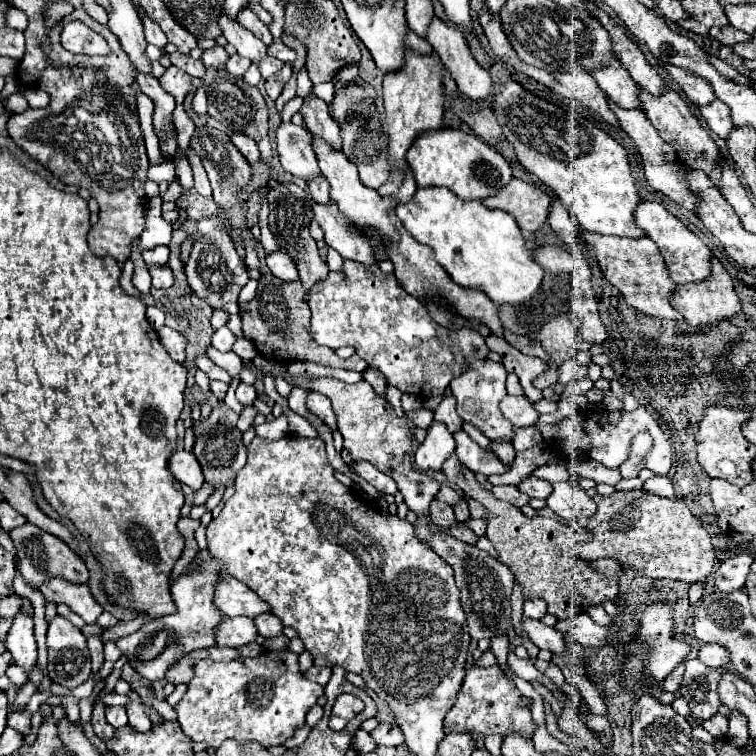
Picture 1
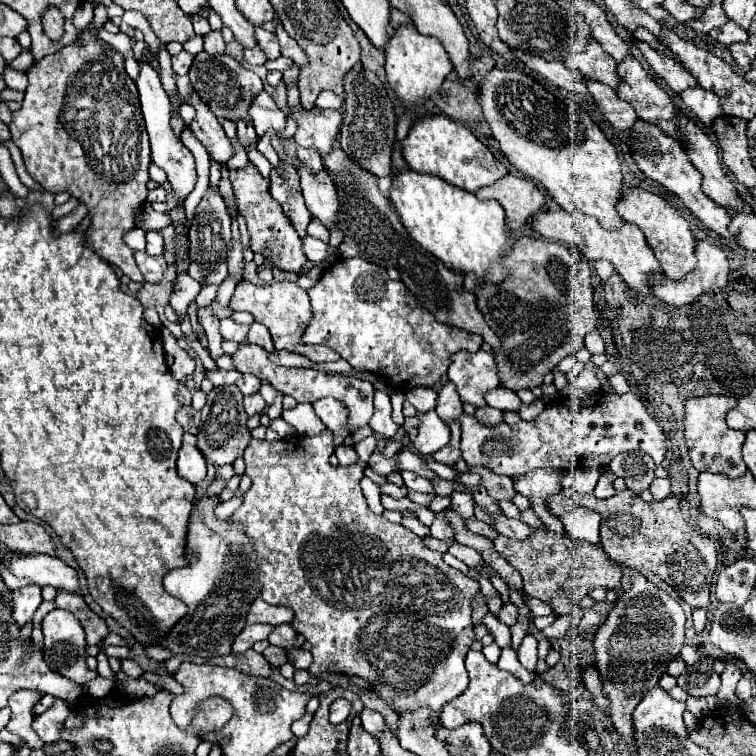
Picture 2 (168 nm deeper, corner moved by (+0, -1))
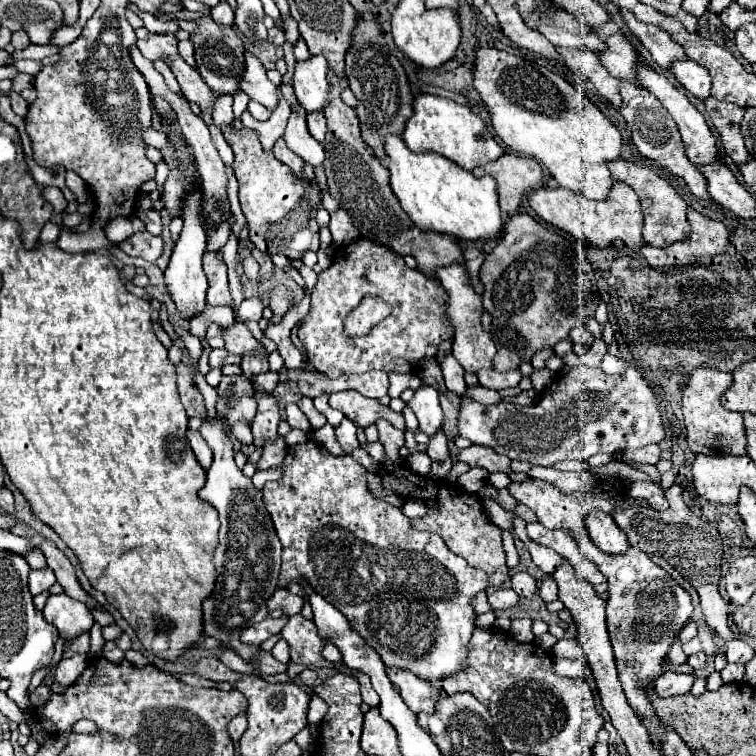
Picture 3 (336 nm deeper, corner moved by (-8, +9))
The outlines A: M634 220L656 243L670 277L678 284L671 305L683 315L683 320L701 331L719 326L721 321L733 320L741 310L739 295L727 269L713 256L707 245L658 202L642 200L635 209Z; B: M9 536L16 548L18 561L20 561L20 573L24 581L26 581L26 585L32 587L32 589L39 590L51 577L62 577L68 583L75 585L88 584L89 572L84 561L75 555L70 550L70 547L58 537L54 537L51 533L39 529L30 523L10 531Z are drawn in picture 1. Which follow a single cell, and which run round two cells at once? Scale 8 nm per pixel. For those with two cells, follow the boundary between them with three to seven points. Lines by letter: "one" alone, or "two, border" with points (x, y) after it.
A: two, border (712, 255), (708, 277), (703, 280), (678, 284)
B: one

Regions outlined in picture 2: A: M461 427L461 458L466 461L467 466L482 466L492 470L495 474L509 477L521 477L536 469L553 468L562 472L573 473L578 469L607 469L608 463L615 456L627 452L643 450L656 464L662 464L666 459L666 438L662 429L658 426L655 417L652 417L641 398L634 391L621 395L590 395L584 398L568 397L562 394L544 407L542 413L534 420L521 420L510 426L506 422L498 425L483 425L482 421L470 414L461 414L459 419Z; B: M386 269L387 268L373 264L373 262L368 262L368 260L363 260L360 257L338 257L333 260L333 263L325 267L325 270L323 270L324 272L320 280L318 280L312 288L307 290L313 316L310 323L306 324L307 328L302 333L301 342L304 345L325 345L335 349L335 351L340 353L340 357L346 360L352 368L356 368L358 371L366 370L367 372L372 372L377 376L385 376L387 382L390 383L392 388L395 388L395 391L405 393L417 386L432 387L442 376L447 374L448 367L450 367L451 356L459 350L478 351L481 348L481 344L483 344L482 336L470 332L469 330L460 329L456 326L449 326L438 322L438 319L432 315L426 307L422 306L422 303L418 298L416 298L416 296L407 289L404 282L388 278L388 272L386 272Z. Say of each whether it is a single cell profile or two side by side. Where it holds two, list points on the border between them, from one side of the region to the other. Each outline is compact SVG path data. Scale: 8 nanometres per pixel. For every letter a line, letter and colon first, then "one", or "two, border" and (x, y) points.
A: one
B: one

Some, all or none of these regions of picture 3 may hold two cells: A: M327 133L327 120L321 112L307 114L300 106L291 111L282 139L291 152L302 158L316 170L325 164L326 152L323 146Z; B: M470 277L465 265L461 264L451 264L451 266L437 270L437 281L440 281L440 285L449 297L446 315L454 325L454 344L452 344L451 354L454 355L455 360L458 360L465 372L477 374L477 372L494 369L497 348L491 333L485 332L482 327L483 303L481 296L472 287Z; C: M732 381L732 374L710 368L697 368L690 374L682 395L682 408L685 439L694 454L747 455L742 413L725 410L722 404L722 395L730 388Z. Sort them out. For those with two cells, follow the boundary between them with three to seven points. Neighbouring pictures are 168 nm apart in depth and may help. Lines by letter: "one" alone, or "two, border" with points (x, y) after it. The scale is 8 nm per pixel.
A: two, border (307, 114), (305, 116), (307, 129), (322, 144)
B: one
C: one

